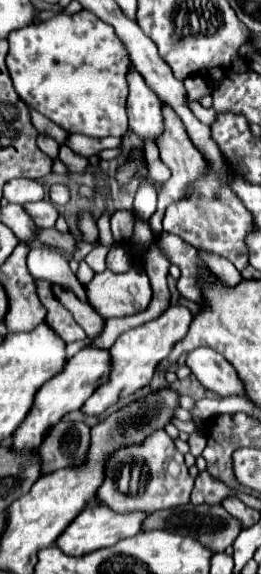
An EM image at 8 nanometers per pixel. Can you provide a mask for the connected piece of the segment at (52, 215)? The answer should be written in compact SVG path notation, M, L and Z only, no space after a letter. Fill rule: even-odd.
M38 201L38 203L26 203L24 209L30 213L30 217L36 221L38 227L54 227L56 219L58 219L58 211L50 201Z

